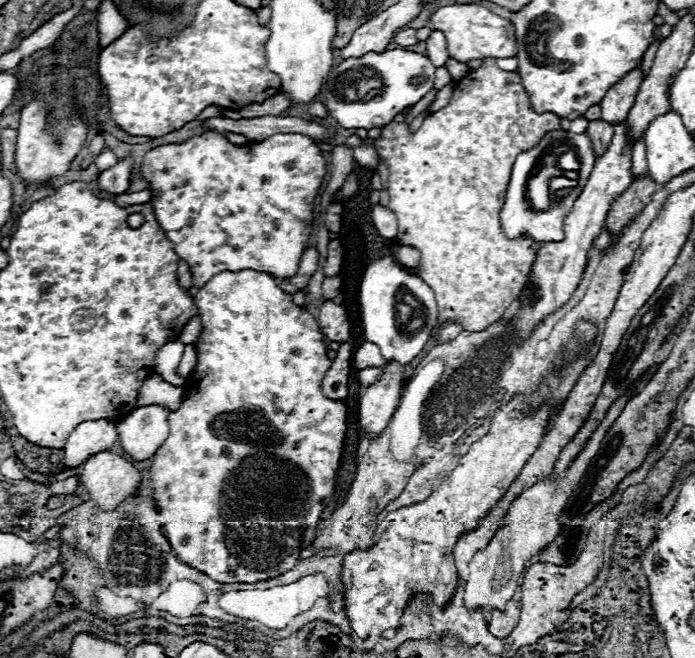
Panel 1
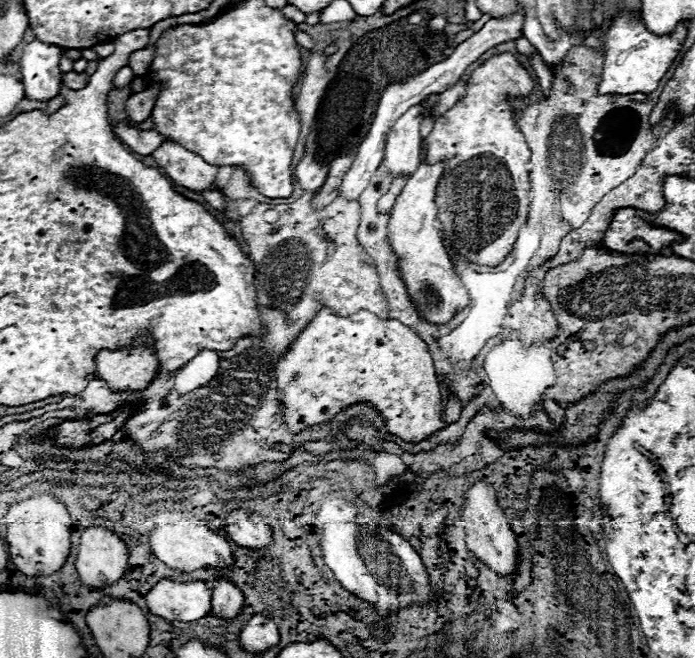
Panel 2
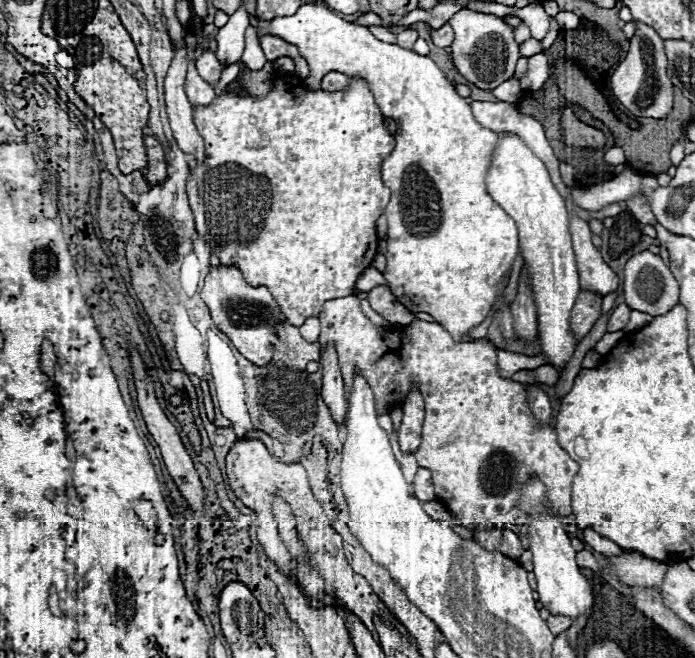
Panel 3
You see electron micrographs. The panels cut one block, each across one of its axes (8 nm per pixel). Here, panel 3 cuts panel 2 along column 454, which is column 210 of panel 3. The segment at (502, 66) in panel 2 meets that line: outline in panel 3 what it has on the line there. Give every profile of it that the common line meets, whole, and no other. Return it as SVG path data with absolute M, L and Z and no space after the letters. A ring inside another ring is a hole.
M274 72L272 74L272 88L266 96L256 98L250 94L240 96L240 92L222 92L212 100L208 106L194 106L194 124L204 140L204 162L190 168L190 176L186 182L186 192L190 200L190 208L194 214L194 224L202 240L216 252L220 262L224 266L234 266L242 272L244 280L250 286L266 286L272 294L272 298L282 308L286 320L292 326L302 326L306 318L320 316L322 304L330 298L344 298L352 294L354 284L358 276L370 266L370 262L376 256L376 220L384 214L384 208L390 200L390 190L382 182L380 164L382 160L394 150L394 136L384 126L384 116L378 108L378 104L372 100L370 86L364 80L350 78L350 88L340 92L308 92L304 90L304 84L294 74L286 72Z

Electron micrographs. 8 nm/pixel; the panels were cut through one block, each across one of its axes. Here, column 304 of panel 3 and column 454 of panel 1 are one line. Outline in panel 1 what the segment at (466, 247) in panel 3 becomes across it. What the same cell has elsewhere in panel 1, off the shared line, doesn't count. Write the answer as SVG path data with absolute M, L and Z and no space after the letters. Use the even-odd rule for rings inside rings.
M478 4L442 6L432 14L430 22L432 22L432 30L444 32L448 56L462 64L482 58L510 58L516 54L514 26L510 24L510 20L490 12L486 6L478 6ZM452 80L450 84L446 84L446 86L436 94L436 100L434 100L434 104L430 106L430 112L436 112L436 110L440 110L440 108L444 108L444 106L448 104L448 100L450 100L450 96L452 96L452 90L454 90L454 84L456 84L456 80Z

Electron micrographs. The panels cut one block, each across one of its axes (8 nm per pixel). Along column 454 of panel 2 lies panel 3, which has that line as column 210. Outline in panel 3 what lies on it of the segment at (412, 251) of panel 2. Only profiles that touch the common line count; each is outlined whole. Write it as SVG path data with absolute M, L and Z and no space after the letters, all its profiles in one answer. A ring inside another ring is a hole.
M216 266L206 276L206 282L200 294L206 306L210 308L214 324L232 340L238 352L250 362L254 362L256 366L266 366L272 358L270 334L274 334L276 326L284 320L270 292L262 286L254 288L246 284L246 280L242 278L242 272L238 272L232 266Z

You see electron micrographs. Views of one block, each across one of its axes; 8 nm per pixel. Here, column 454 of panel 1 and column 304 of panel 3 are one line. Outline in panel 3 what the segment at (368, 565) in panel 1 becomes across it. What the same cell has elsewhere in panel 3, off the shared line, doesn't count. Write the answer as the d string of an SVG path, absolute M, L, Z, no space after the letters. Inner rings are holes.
M238 438L232 444L232 448L230 448L228 456L226 456L226 474L228 474L230 486L236 492L236 496L250 510L256 512L256 520L258 520L256 530L258 530L258 540L264 546L264 552L276 562L276 566L286 576L292 574L290 578L312 600L318 602L322 596L336 598L340 604L344 604L346 610L354 612L370 632L374 632L374 624L372 624L374 614L382 616L382 620L386 620L388 624L392 624L396 620L394 614L372 592L370 584L362 576L358 576L350 568L350 564L346 562L344 550L342 550L342 536L332 528L332 524L324 516L322 506L316 502L316 498L314 498L314 494L310 490L310 484L308 484L308 474L306 474L306 470L304 470L304 466L300 462L280 462L268 452L268 448L260 440L256 440L256 438ZM274 494L282 496L290 504L290 508L294 512L294 518L296 518L298 536L306 544L306 550L310 552L310 558L316 564L314 570L308 568L308 566L298 566L294 560L290 560L286 548L284 548L284 544L280 540L280 534L278 534L278 528L274 524L272 512L270 512L270 504L272 504Z

